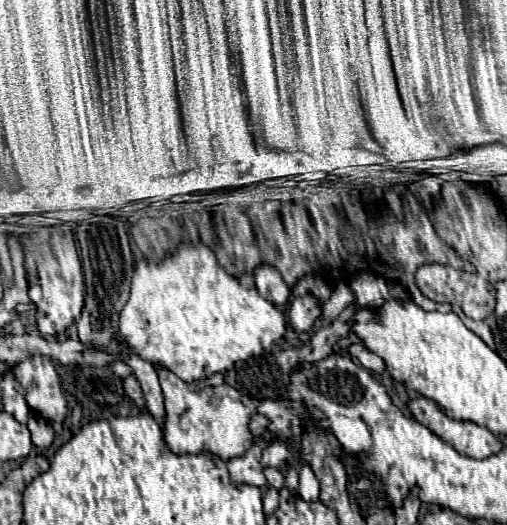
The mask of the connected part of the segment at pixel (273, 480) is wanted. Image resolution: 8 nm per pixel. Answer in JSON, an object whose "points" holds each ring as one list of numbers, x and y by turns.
{"points":[[268,467,268,469,264,471,264,475,266,475,266,479,268,479,268,487,274,487,276,491,280,491,280,489,284,487,284,475,282,475,278,469]]}

